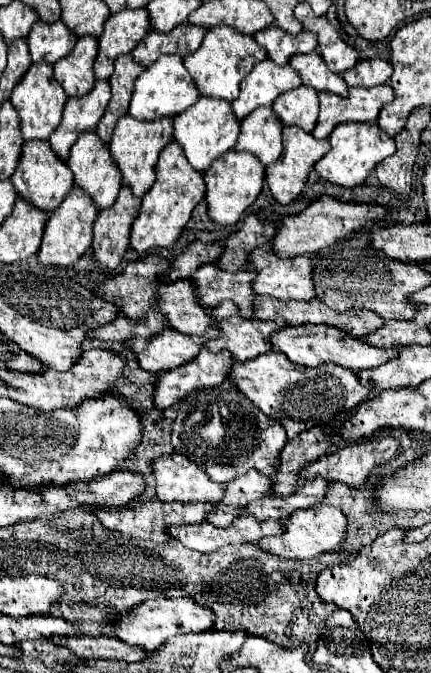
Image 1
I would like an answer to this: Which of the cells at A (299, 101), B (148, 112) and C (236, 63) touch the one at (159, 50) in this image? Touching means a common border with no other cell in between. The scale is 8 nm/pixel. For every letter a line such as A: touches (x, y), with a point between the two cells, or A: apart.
A: apart
B: touches (164, 55)
C: touches (199, 44)

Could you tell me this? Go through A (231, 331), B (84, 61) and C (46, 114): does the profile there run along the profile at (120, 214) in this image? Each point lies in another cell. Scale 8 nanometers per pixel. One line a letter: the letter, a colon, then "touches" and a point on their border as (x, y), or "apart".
A: apart
B: apart
C: apart

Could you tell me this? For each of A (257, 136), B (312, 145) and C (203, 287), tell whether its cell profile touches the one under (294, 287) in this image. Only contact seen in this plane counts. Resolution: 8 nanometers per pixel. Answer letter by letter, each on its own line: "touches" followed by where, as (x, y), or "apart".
A: apart
B: apart
C: touches (252, 279)

